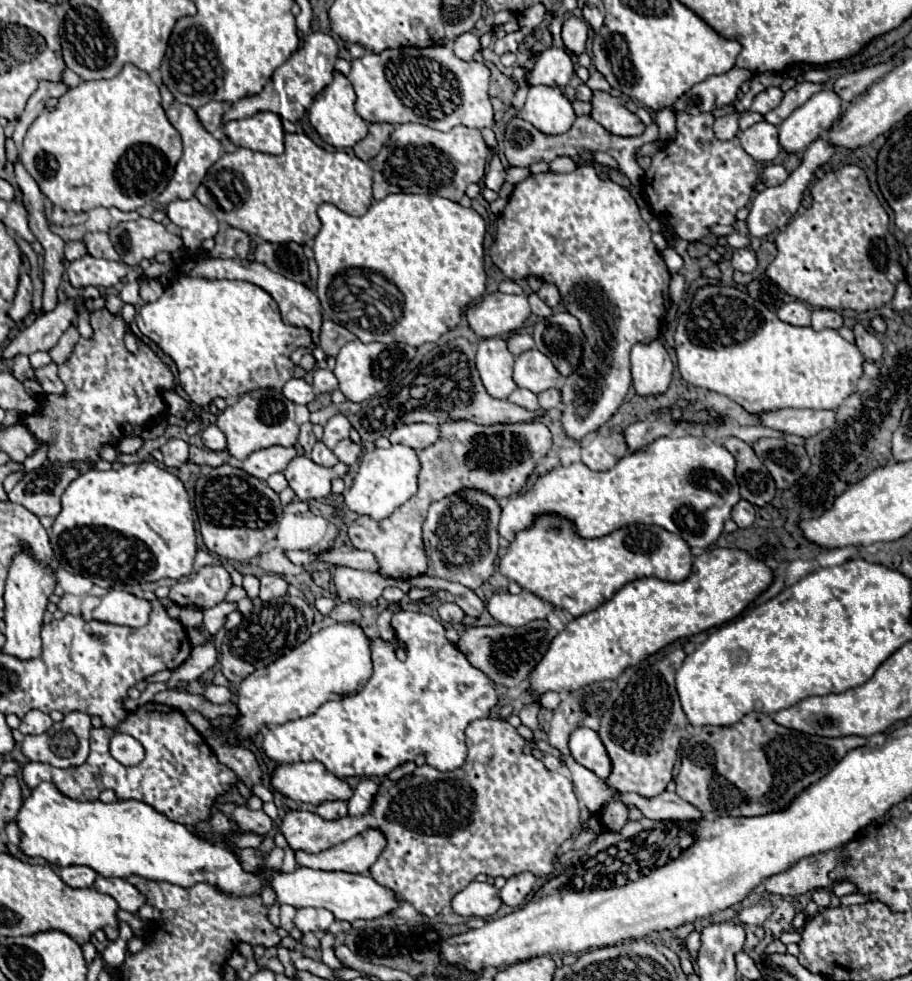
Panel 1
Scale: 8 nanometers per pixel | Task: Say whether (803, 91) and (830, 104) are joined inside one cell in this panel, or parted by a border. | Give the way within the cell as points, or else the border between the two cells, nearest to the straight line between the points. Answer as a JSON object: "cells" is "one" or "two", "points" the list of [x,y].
{"cells":"two","points":[[777,126],[780,126],[784,119],[787,119],[800,105],[806,103],[812,95],[819,93],[825,86]]}

